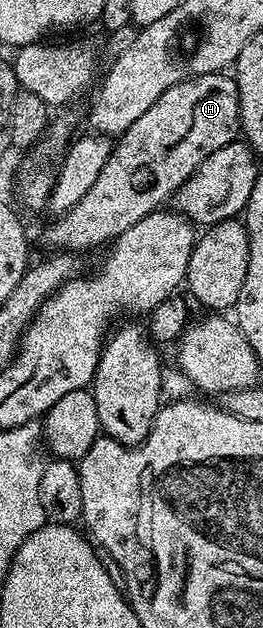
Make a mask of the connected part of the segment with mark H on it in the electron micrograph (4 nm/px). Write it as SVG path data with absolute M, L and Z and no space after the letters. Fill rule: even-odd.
M226 73L212 75L197 75L191 79L180 81L172 85L154 102L152 109L132 125L114 143L114 152L108 157L104 169L100 169L100 177L96 177L92 189L80 197L76 205L65 215L59 215L53 220L54 224L46 231L46 243L50 249L61 249L66 253L83 253L89 247L98 247L101 243L109 244L117 239L124 229L132 229L132 225L139 223L144 217L148 217L153 211L159 210L162 203L171 198L175 191L196 173L196 169L216 149L224 149L239 134L238 118L240 117L240 101L238 100L238 86L233 78Z

